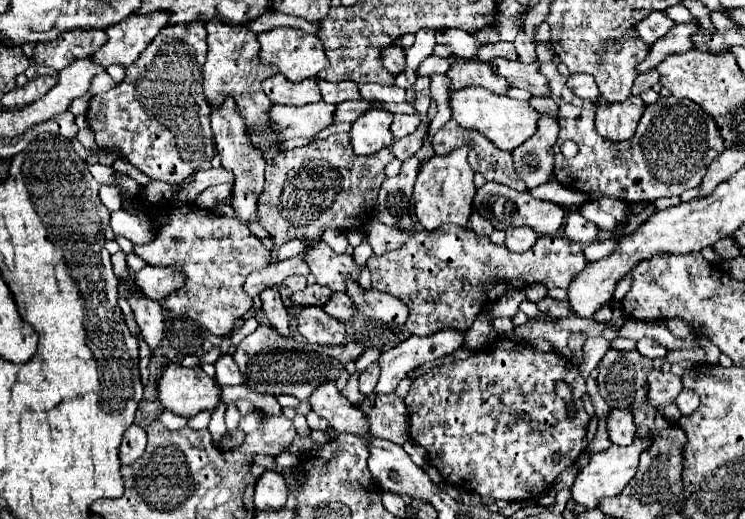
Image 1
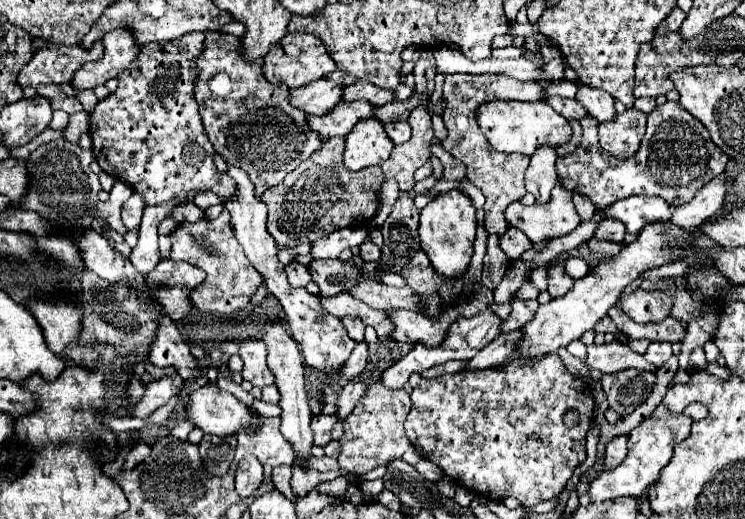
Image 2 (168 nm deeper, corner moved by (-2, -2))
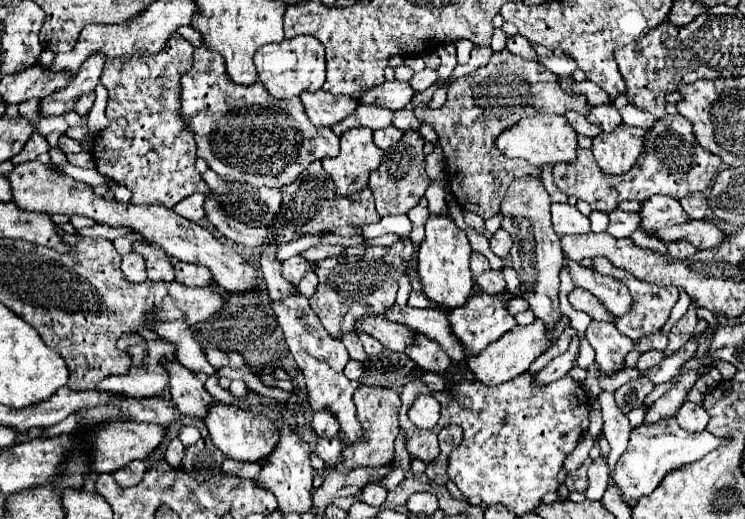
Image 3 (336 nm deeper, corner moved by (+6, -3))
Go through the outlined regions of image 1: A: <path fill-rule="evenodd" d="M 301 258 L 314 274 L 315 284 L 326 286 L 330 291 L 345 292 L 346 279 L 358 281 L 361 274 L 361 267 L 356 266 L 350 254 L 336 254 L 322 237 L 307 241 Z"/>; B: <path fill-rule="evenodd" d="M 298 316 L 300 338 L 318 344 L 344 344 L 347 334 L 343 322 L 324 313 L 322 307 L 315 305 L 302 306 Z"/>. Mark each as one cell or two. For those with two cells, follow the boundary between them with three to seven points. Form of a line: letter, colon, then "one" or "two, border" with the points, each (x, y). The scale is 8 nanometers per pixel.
A: one
B: one

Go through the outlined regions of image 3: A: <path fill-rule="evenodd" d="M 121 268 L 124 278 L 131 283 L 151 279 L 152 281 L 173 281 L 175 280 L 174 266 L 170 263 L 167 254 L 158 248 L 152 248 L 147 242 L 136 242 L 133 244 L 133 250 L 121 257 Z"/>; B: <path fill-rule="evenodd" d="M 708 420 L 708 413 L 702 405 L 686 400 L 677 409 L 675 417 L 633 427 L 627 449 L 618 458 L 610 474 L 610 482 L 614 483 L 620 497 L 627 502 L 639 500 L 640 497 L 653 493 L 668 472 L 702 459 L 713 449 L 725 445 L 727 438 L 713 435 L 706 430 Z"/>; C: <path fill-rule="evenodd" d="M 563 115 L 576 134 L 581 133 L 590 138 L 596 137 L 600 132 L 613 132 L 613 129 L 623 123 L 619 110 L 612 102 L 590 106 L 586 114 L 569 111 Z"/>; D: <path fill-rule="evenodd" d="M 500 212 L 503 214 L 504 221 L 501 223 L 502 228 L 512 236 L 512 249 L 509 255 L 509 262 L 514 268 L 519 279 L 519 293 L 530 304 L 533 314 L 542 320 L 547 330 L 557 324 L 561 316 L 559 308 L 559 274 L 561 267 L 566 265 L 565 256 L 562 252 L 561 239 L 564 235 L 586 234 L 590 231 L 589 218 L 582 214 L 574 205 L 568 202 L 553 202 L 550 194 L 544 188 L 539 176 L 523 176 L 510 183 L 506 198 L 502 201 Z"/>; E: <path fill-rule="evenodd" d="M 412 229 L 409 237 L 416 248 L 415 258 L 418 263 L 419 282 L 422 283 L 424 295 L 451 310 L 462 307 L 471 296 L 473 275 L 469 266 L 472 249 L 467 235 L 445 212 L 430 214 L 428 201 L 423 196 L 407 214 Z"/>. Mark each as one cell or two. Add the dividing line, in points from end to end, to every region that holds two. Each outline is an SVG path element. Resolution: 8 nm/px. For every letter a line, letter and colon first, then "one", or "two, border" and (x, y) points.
A: two, border (132, 250), (137, 251), (142, 256), (145, 262), (147, 277)
B: two, border (675, 417), (675, 420), (686, 430), (699, 431), (705, 429)
C: two, border (584, 114), (588, 120), (602, 131)
D: two, border (552, 201), (550, 203), (550, 222), (553, 230), (559, 237)
E: two, border (430, 214), (425, 220), (424, 235), (416, 249)

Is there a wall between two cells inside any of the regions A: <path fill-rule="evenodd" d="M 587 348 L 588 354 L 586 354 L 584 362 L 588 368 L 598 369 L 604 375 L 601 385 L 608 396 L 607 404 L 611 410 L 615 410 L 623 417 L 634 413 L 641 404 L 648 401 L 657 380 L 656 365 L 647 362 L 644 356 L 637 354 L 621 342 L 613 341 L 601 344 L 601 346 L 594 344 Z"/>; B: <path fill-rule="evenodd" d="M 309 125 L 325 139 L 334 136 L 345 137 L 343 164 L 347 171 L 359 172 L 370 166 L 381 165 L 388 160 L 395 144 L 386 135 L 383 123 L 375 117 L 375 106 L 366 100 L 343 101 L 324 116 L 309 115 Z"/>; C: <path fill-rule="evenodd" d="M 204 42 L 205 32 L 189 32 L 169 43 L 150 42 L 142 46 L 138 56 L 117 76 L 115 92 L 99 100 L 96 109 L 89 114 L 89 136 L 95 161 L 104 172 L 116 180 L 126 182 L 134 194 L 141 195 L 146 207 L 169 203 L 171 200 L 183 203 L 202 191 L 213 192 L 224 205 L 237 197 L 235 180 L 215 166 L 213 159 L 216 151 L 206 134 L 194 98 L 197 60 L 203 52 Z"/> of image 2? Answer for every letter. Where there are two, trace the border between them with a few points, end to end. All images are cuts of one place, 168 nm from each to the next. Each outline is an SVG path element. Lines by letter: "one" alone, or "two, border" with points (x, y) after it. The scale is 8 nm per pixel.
A: two, border (654, 373), (630, 367), (604, 375)
B: two, border (375, 117), (361, 119), (345, 137)
C: one

